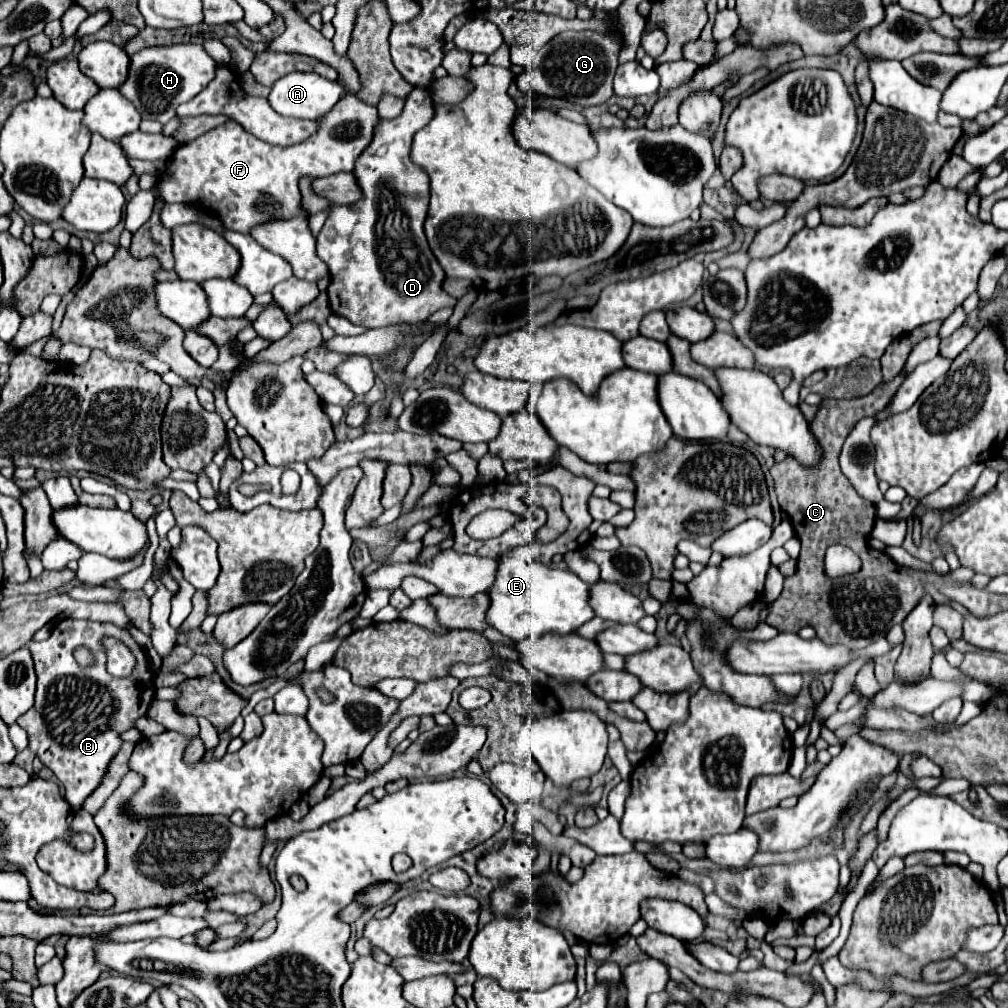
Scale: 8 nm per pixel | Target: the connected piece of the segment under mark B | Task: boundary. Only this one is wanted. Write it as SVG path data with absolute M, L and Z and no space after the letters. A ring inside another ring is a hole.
M62 620L52 636L44 642L30 642L30 654L34 658L34 670L38 676L36 702L18 718L18 724L28 732L30 750L48 766L62 782L66 800L74 810L80 810L82 802L100 784L108 770L110 760L116 756L122 740L120 732L132 728L134 720L146 716L150 702L154 700L154 674L148 664L148 656L126 630L114 624L88 622L88 620ZM102 638L118 638L130 646L136 658L134 674L130 678L114 678L106 670L106 652ZM76 646L94 648L96 664L86 670L74 660Z

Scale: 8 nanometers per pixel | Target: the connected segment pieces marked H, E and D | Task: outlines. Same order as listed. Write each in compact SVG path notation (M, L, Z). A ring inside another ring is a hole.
M200 44L146 46L130 56L130 76L118 90L136 106L144 120L158 120L160 124L166 124L176 116L176 108L202 92L214 74L216 62Z
M520 546L498 558L496 580L488 588L490 610L486 612L488 626L496 628L506 638L520 642L524 638L540 638L548 632L570 634L584 622L594 618L594 610L588 604L590 584L580 580L574 572L550 568L534 558L526 556L530 546Z
M414 88L408 94L406 106L398 118L392 120L378 118L378 126L374 128L374 138L370 140L370 146L366 146L366 150L358 156L352 170L358 178L356 182L360 186L362 198L354 204L332 206L324 228L320 230L316 242L316 254L328 266L332 278L328 286L330 308L334 310L334 314L348 318L356 326L382 328L398 322L416 324L416 322L424 322L436 310L456 304L456 300L450 298L442 288L444 270L434 258L424 236L424 220L430 202L430 190L428 190L430 178L426 178L426 172L420 166L414 166L414 162L410 162L412 136L416 134L416 130L426 126L426 122L430 122L432 116L434 116L434 108L430 94L422 88Z

